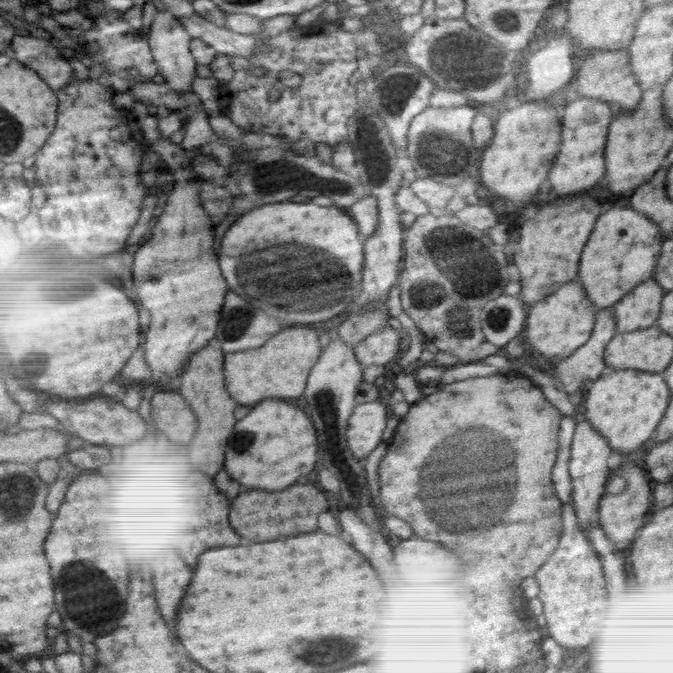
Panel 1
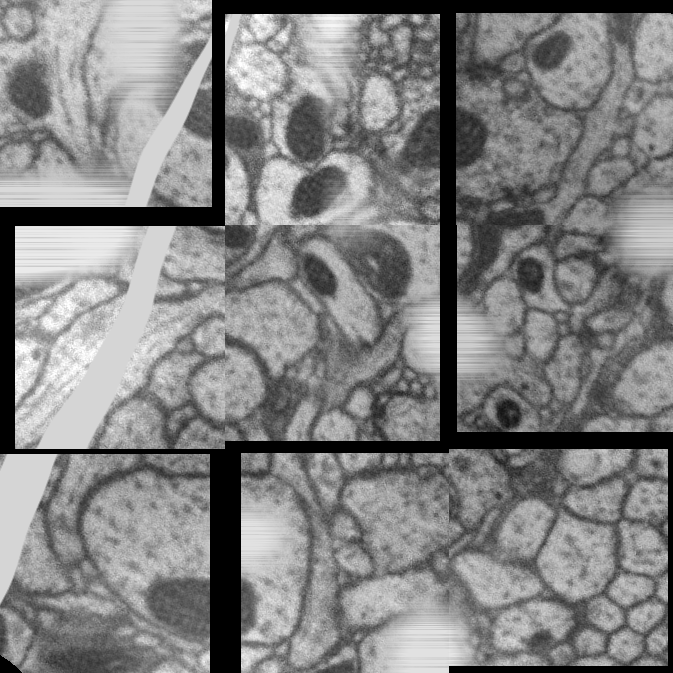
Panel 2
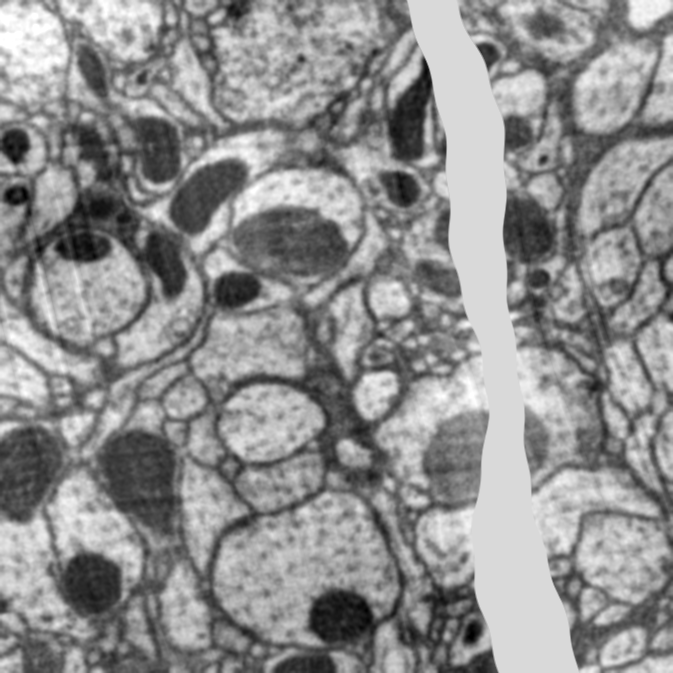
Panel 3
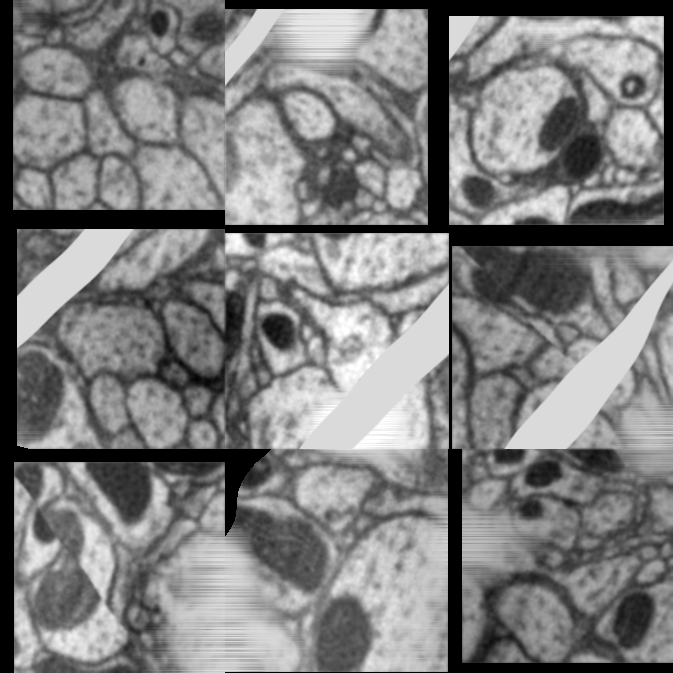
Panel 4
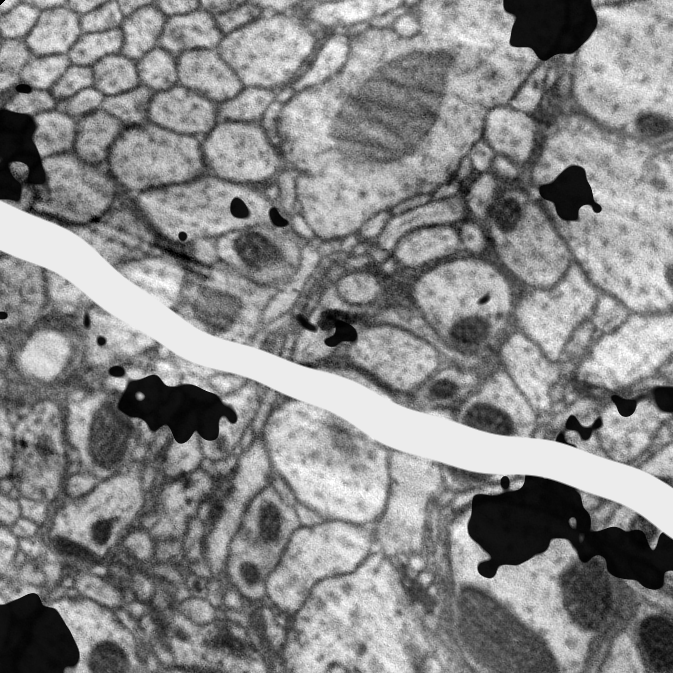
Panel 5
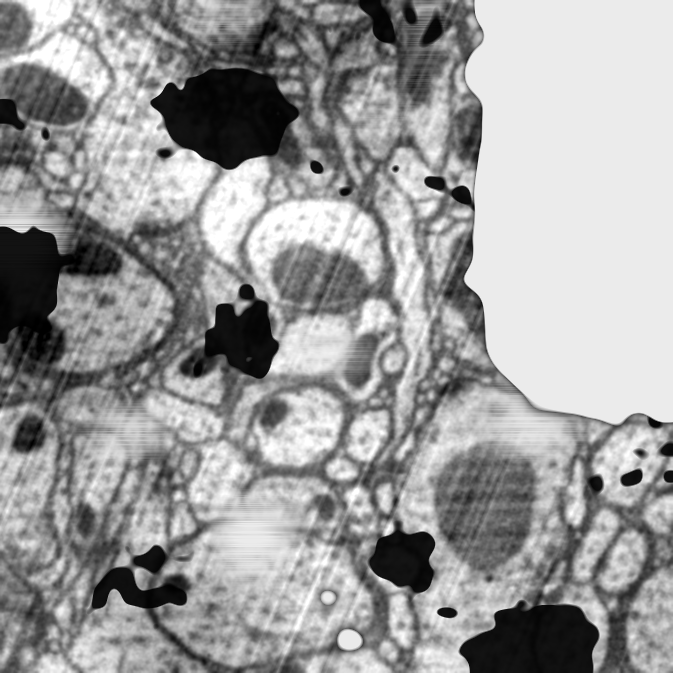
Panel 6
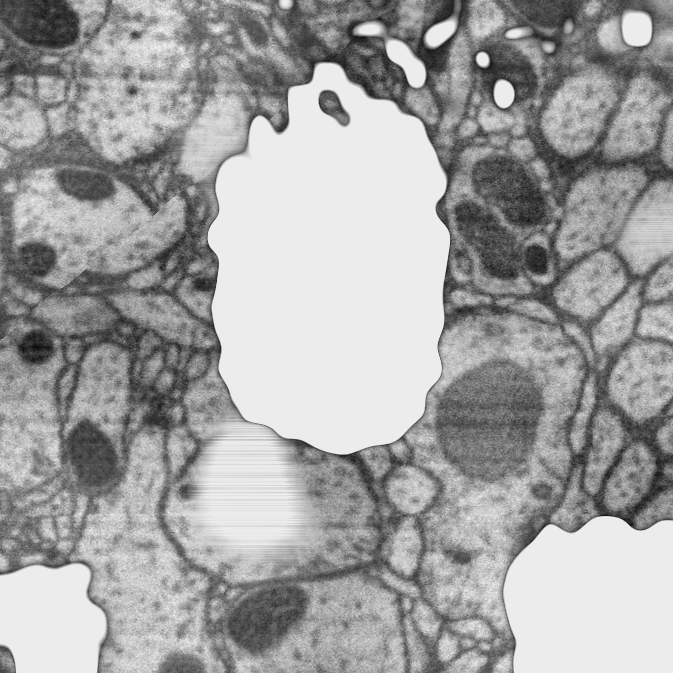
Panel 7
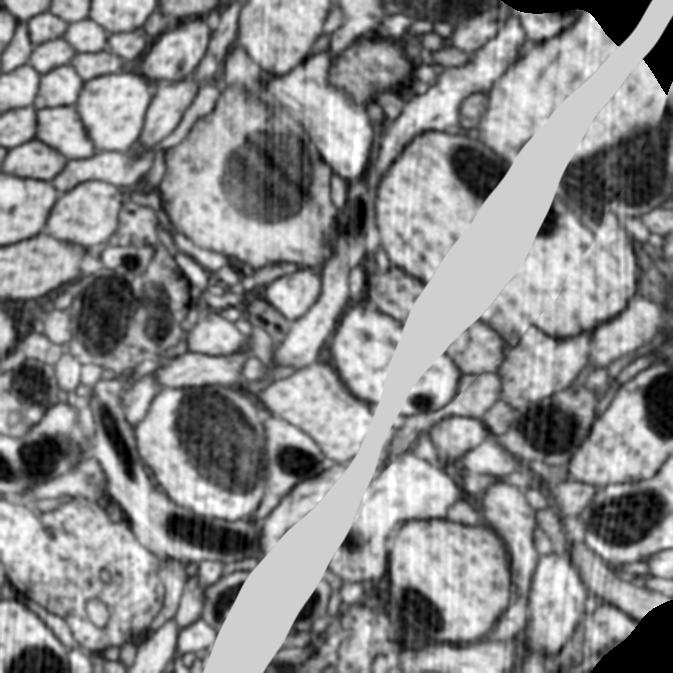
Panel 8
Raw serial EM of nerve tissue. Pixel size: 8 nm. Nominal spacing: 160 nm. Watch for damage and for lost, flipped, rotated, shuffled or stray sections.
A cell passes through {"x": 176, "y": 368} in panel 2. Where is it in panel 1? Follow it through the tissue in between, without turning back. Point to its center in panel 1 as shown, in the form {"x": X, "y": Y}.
{"x": 203, "y": 384}

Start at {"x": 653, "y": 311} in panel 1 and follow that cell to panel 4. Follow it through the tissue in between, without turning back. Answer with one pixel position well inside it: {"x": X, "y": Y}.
{"x": 118, "y": 187}

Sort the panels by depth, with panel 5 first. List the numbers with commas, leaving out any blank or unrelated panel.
5, 6, 7, 1, 8, 3, 4, 2

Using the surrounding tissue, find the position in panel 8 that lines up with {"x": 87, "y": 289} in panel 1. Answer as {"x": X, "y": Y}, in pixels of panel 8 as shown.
{"x": 414, "y": 595}

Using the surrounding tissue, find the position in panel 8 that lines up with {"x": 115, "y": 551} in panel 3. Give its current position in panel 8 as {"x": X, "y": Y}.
{"x": 646, "y": 399}

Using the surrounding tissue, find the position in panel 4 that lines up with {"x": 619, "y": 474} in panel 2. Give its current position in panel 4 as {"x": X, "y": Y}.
{"x": 145, "y": 151}

